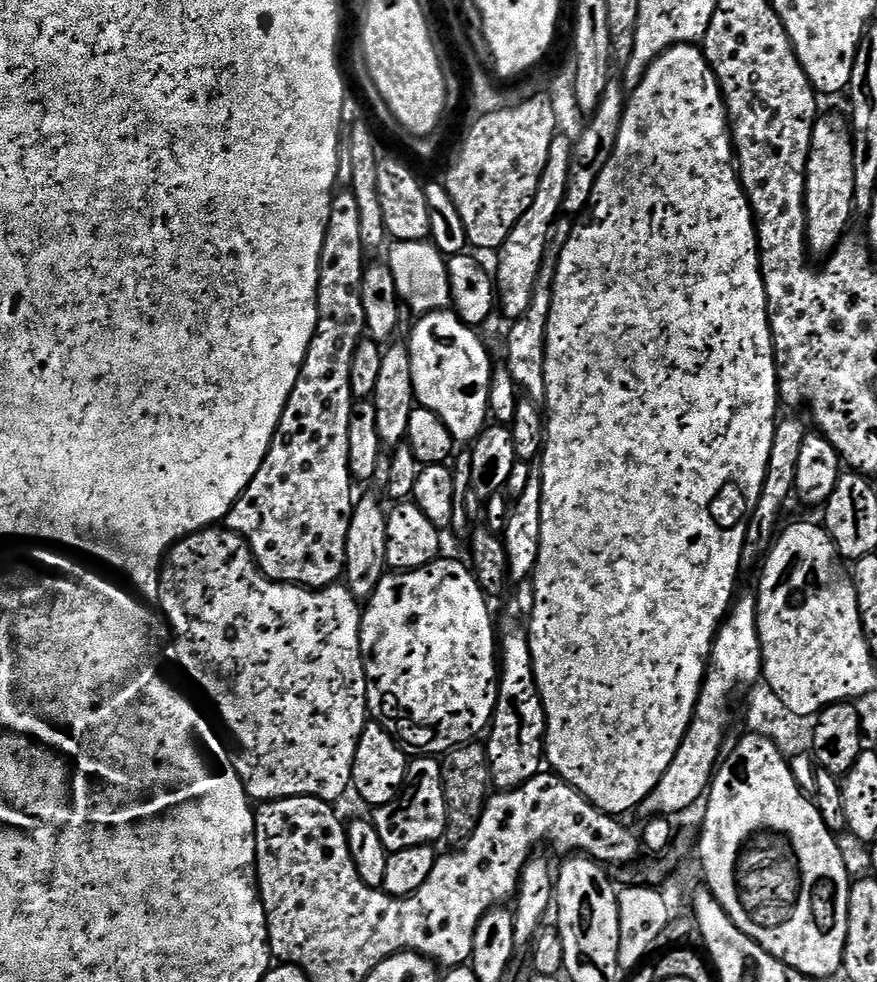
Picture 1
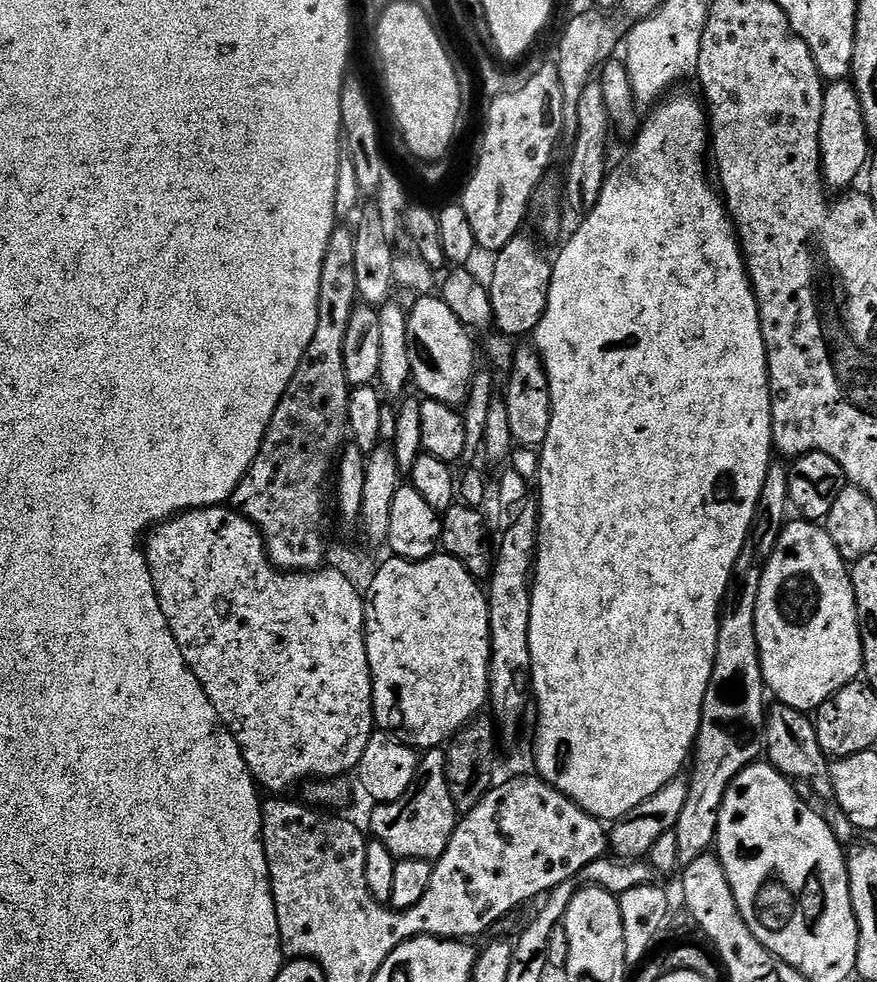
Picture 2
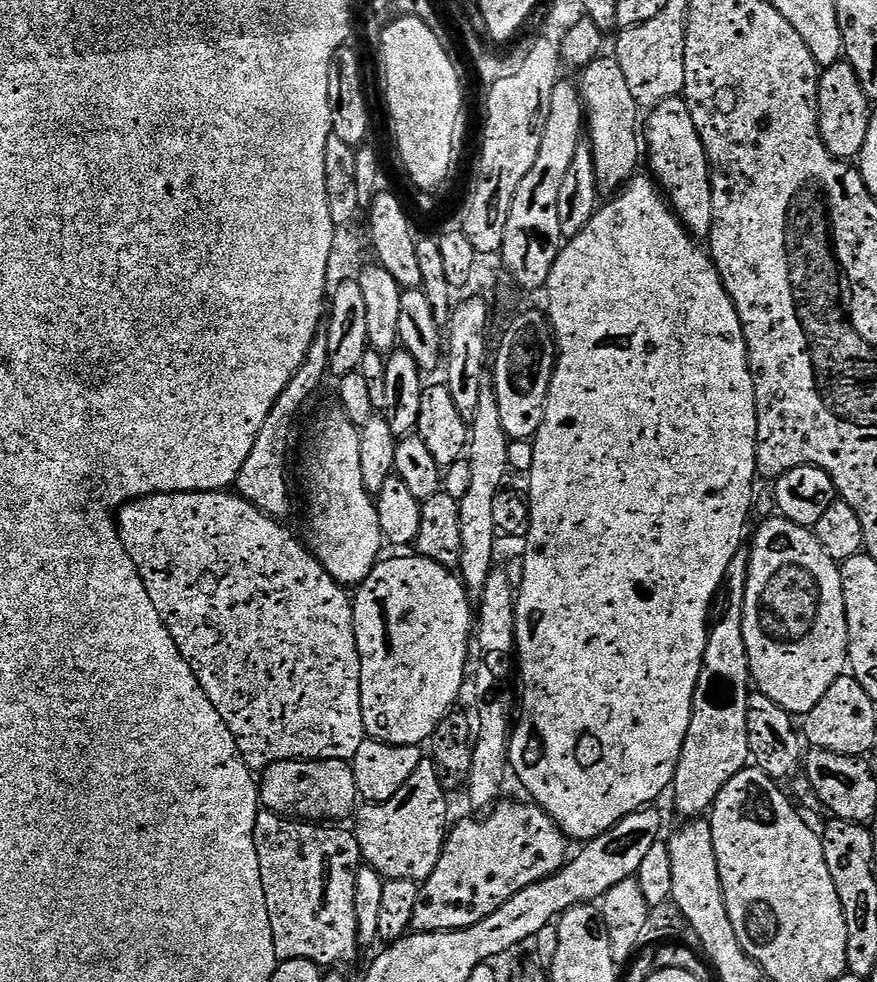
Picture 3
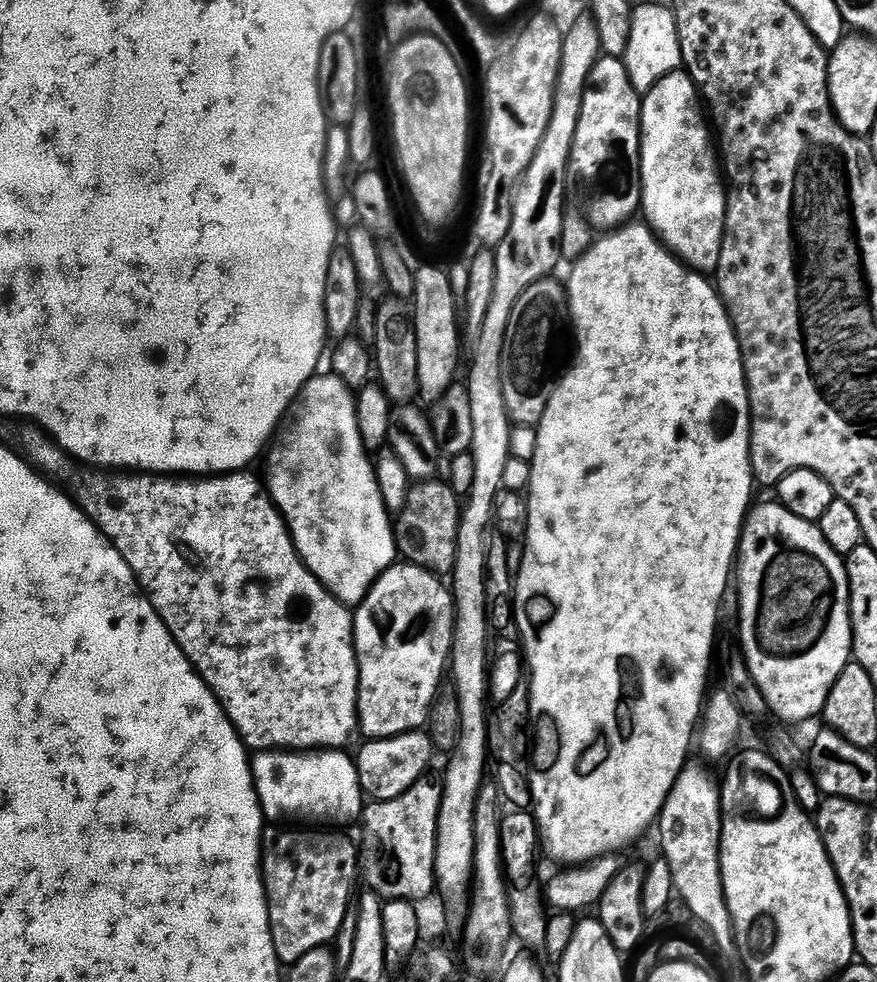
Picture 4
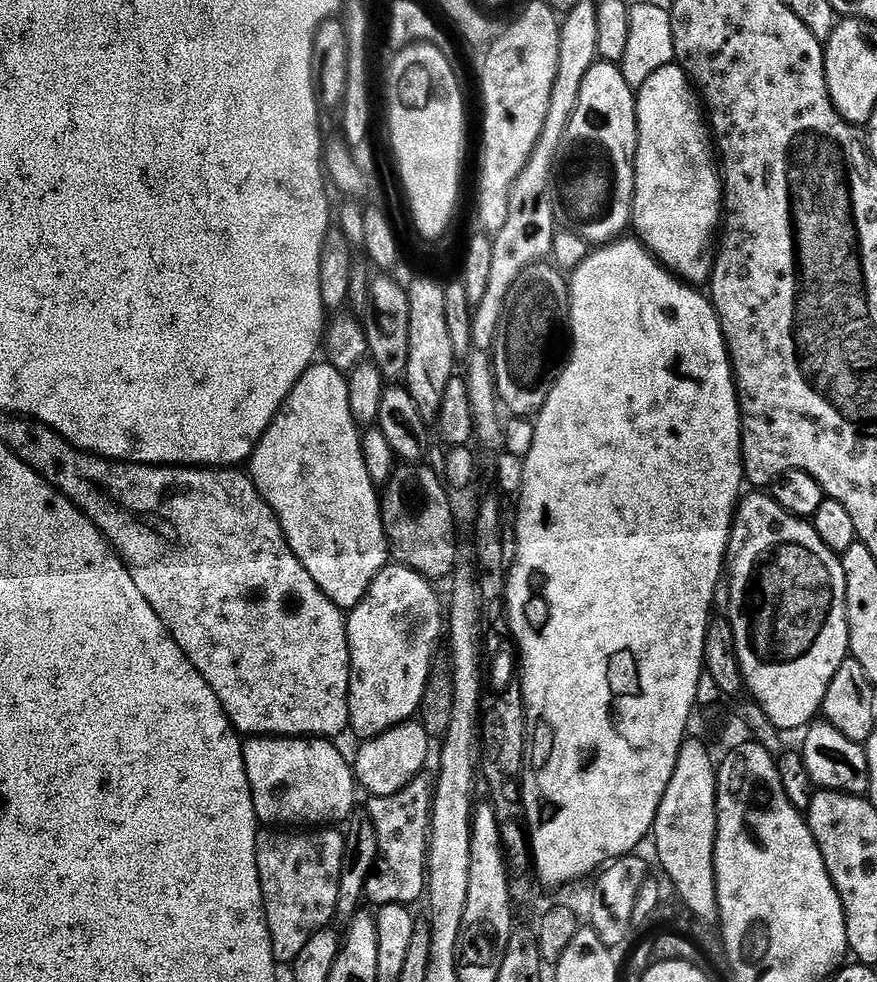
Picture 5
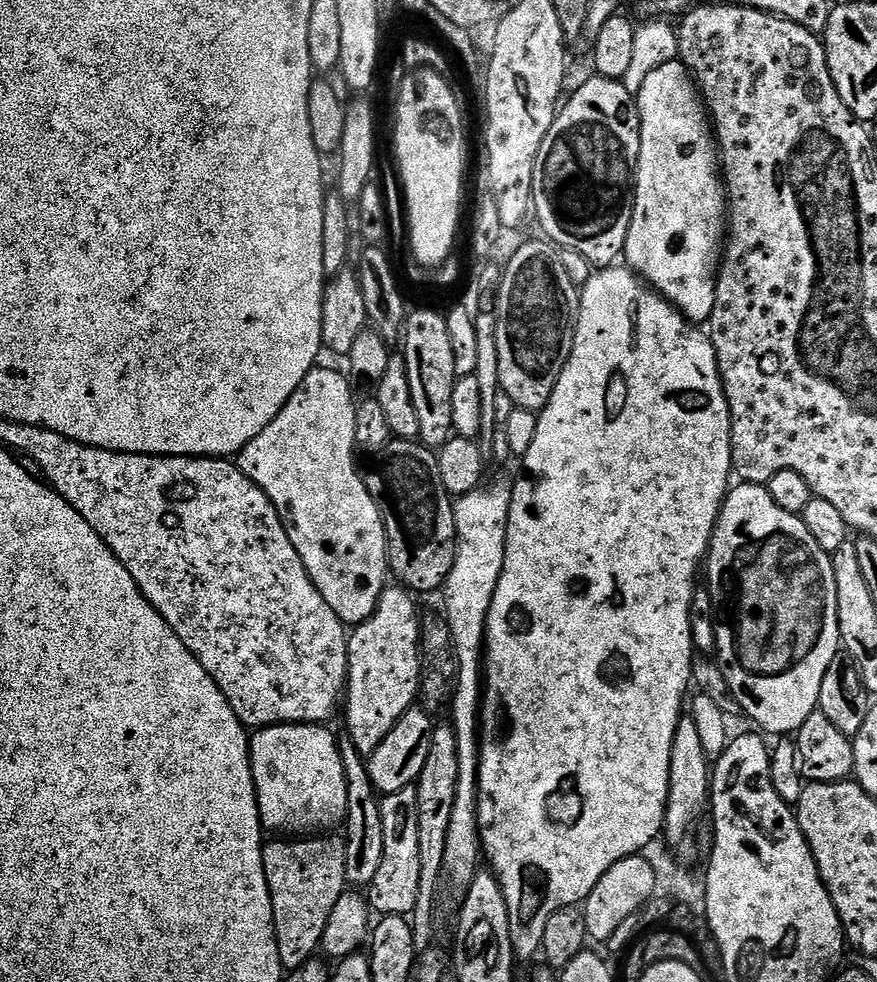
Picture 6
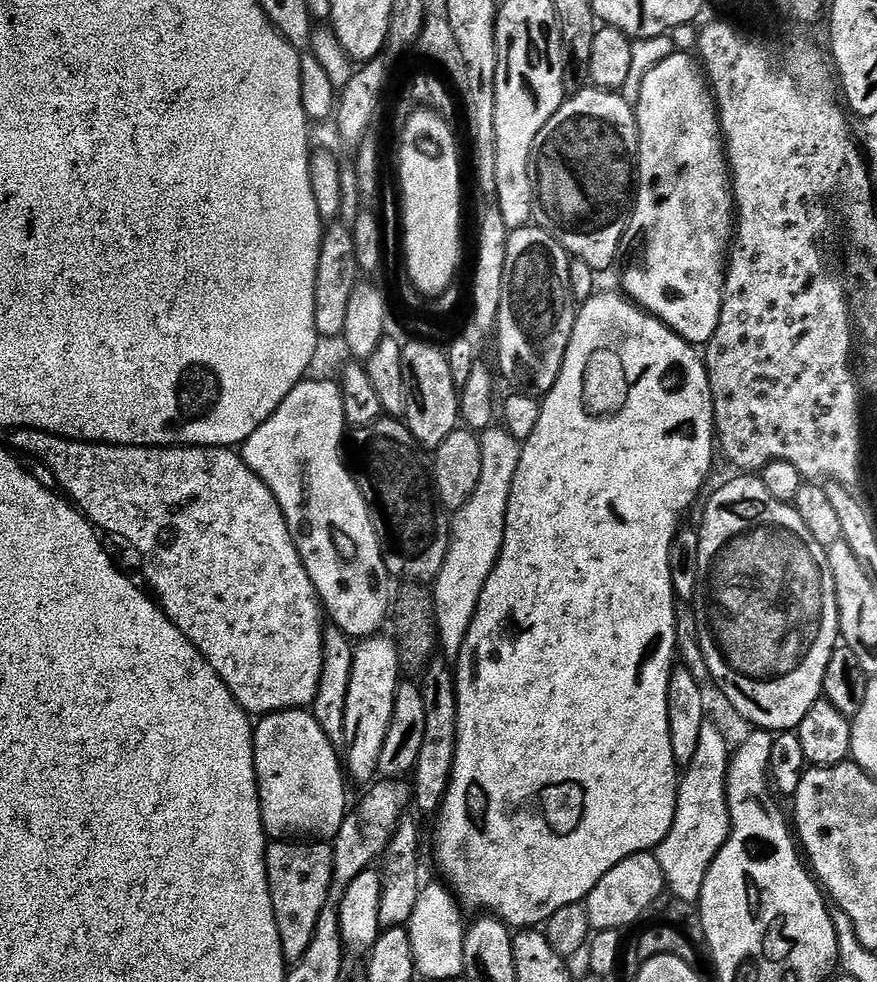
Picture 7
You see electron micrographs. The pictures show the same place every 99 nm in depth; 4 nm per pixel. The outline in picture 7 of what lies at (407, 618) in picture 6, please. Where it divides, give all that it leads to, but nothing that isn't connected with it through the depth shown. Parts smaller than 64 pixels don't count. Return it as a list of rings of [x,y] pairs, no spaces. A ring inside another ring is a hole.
[[[377,634],[355,645],[352,677],[346,698],[345,746],[342,764],[349,781],[368,786],[377,779],[378,758],[382,758],[382,746],[386,742],[386,730],[390,730],[390,718],[394,714],[394,698],[402,683],[400,650],[391,635]]]

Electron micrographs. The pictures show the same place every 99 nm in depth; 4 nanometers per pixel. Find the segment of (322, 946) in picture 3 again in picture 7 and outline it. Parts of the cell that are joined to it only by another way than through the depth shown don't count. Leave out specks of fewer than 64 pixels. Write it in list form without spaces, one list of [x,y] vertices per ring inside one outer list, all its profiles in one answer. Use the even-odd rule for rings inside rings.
[[[272,842],[267,845],[264,861],[270,902],[274,902],[274,918],[278,922],[278,938],[282,938],[284,962],[291,966],[306,954],[314,938],[318,918],[330,903],[332,848],[324,842]]]

